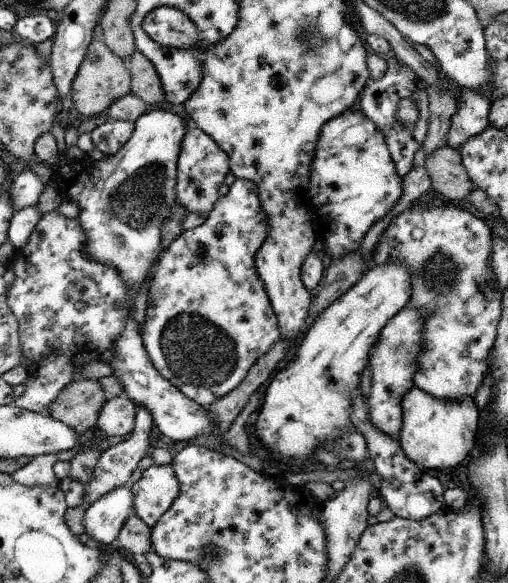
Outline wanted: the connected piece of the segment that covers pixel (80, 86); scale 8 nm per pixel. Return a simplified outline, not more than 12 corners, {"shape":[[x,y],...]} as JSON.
{"shape":[[93,40],[72,83],[74,114],[131,93],[127,61]]}

